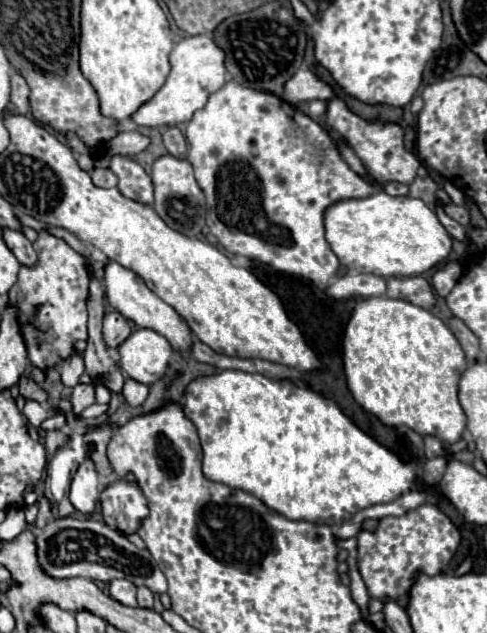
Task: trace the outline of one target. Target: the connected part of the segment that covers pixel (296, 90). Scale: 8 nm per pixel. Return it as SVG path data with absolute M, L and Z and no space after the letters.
M301 66L295 76L285 82L283 98L291 104L301 104L307 100L329 100L333 96L333 90L321 82L307 66Z

